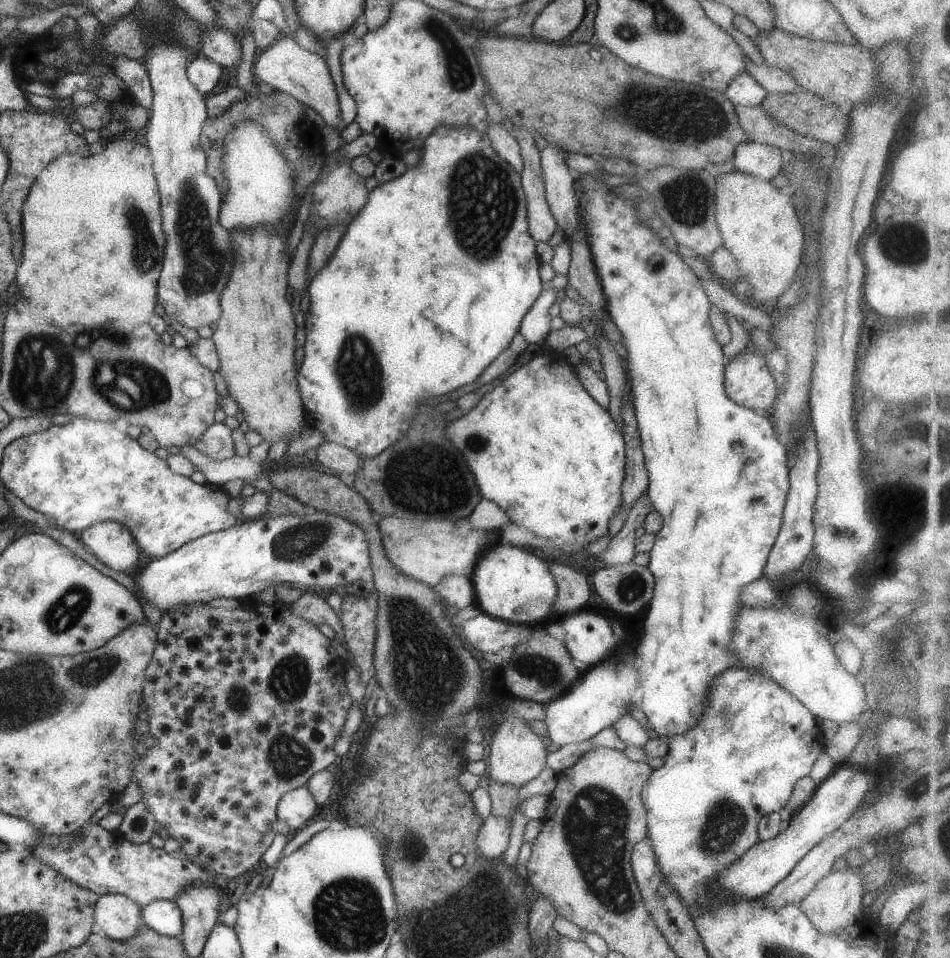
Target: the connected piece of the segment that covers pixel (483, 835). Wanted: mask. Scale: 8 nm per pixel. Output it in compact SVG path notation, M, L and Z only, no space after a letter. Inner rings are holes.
M490 816L483 822L477 841L477 854L485 861L500 859L508 849L512 819Z

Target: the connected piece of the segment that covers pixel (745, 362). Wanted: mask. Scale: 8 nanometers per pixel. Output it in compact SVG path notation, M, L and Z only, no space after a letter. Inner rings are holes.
M757 351L742 352L726 362L724 390L736 404L771 411L779 389L766 358Z

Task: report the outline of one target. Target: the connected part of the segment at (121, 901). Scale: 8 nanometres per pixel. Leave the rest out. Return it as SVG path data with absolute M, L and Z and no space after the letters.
M120 894L99 896L95 903L91 933L116 941L127 940L142 924L140 909L137 903Z

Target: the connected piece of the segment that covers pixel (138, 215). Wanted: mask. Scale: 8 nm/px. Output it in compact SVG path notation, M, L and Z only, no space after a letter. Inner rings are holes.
M116 138L103 148L95 148L93 154L88 157L80 157L71 153L65 153L53 159L31 187L30 196L23 206L23 253L21 262L18 264L18 272L15 281L21 291L21 297L30 300L32 316L38 320L44 320L57 328L68 328L68 326L100 326L100 336L116 338L120 334L130 336L132 328L136 324L148 322L154 314L154 307L157 304L157 284L162 268L162 256L166 246L166 234L162 230L162 214L160 214L161 197L159 187L153 170L153 157L148 146L136 143L126 138Z

